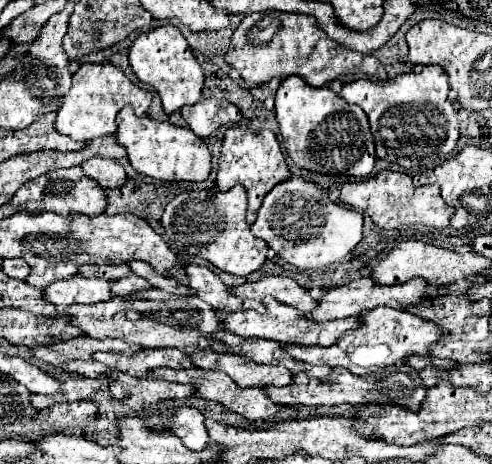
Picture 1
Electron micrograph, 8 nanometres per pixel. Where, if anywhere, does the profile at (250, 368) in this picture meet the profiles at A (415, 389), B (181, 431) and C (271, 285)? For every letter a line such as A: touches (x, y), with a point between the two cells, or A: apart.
A: touches (281, 386)
B: apart
C: apart

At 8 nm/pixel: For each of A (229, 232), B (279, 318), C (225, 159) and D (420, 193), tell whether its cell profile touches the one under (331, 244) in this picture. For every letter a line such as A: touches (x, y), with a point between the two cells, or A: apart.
A: touches (258, 237)
B: apart
C: touches (266, 195)
D: touches (351, 208)

